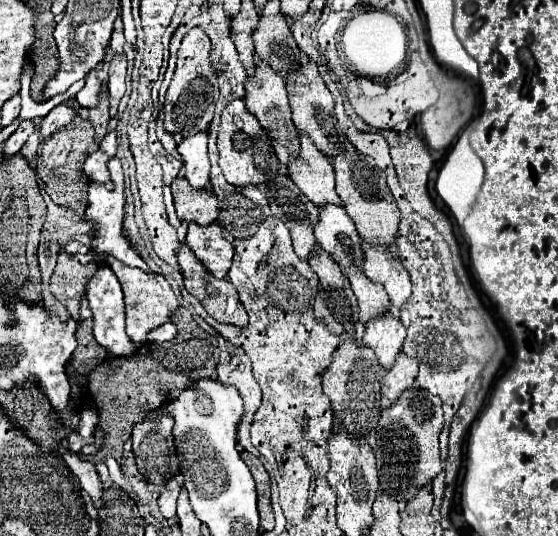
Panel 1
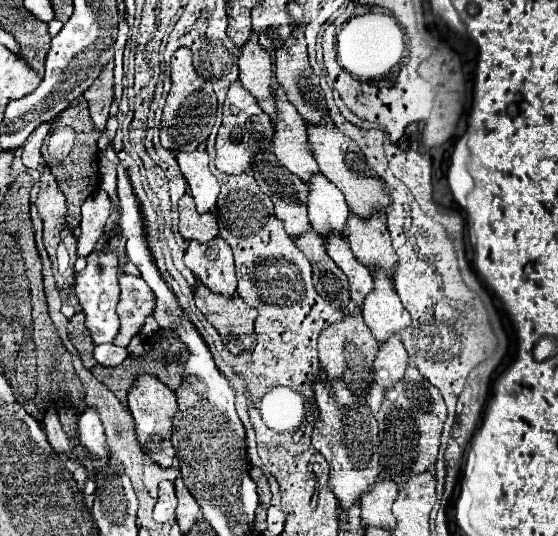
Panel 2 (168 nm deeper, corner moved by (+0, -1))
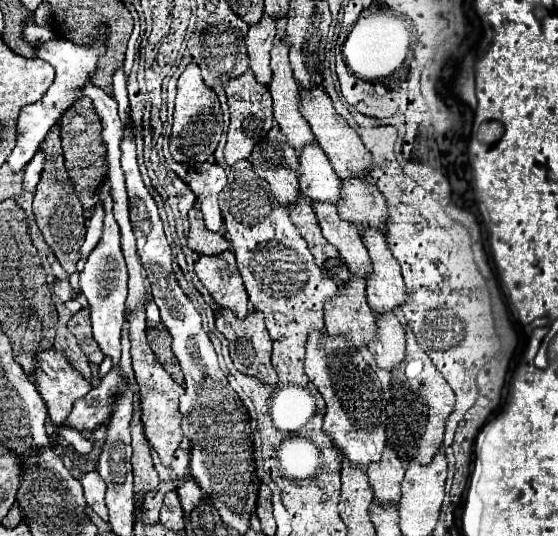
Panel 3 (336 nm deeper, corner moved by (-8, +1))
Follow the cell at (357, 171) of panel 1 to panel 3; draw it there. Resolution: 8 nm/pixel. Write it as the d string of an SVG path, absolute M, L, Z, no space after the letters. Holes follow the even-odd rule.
M311 86L309 90L299 92L299 104L301 104L301 112L303 118L309 122L315 140L319 142L319 146L325 150L333 170L337 172L339 178L369 178L369 164L371 164L371 156L367 154L367 148L363 146L359 134L355 134L355 130L347 124L347 120L343 116L339 116L333 108L331 98L319 88L319 86Z

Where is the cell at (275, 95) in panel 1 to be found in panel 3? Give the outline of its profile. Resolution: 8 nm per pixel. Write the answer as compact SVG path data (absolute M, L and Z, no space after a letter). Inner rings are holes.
M263 14L263 18L249 26L249 32L245 36L249 66L255 72L257 82L269 84L271 82L271 68L269 68L269 50L275 36L275 18L269 14Z

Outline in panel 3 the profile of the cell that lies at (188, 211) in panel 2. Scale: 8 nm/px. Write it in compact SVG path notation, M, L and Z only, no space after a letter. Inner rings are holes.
M193 208L189 212L189 236L187 236L187 244L193 252L201 254L201 256L215 256L221 254L223 250L229 248L229 242L225 240L225 236L221 234L211 234L205 226L203 226L203 216L199 214L197 208Z

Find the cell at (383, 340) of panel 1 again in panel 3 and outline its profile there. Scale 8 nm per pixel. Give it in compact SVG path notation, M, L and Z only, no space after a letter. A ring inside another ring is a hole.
M375 228L361 230L363 244L369 252L373 270L367 276L367 300L375 314L391 312L395 306L405 304L405 284L401 268L391 254L385 234Z

